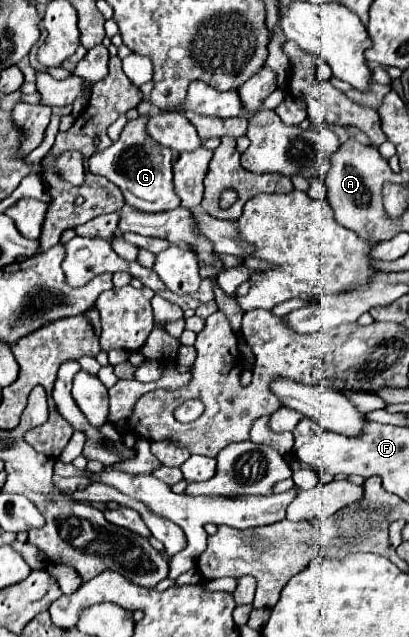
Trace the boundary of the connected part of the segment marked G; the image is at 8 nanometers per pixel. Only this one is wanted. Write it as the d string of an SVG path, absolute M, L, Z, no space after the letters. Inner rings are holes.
M139 115L137 119L127 121L125 129L121 131L119 139L105 151L97 155L97 159L89 161L89 171L107 177L111 183L115 183L125 197L125 203L143 209L149 213L159 211L171 211L181 205L181 199L173 191L173 173L171 173L171 159L173 151L167 147L161 147L147 135L147 121L151 115Z

